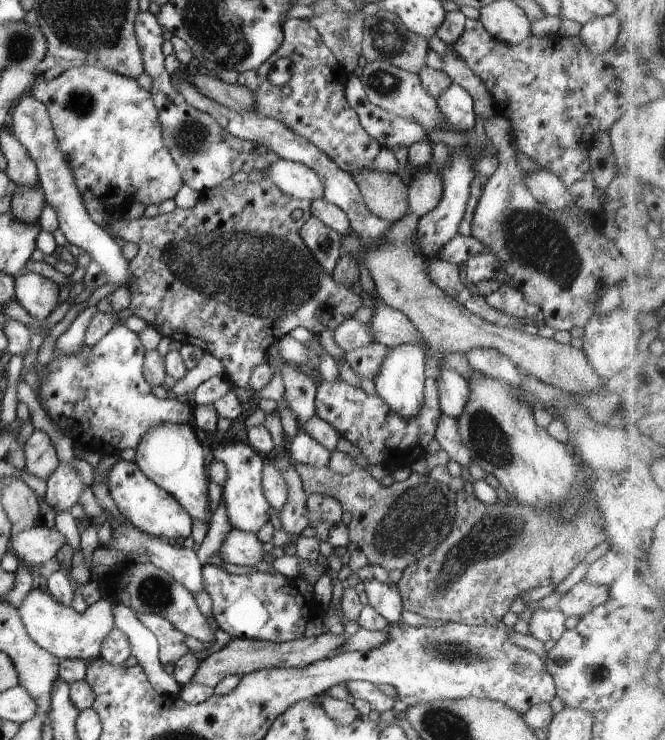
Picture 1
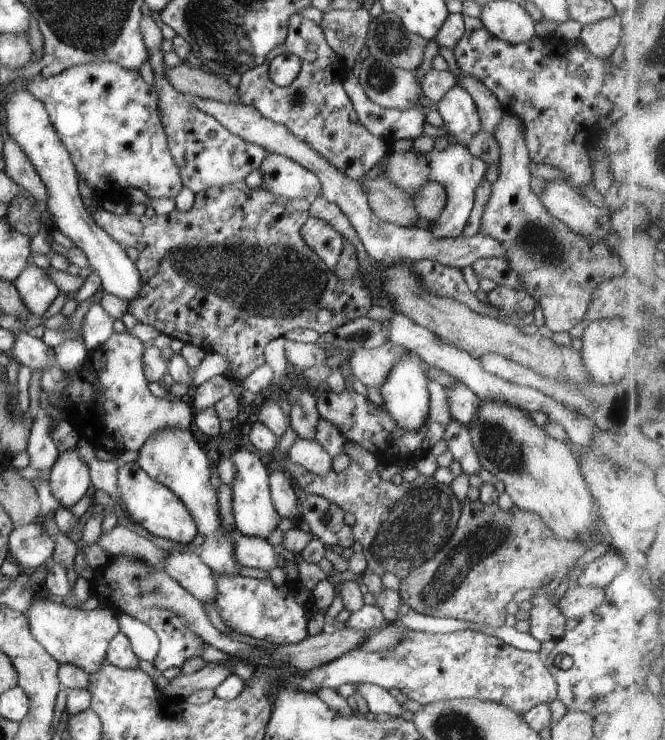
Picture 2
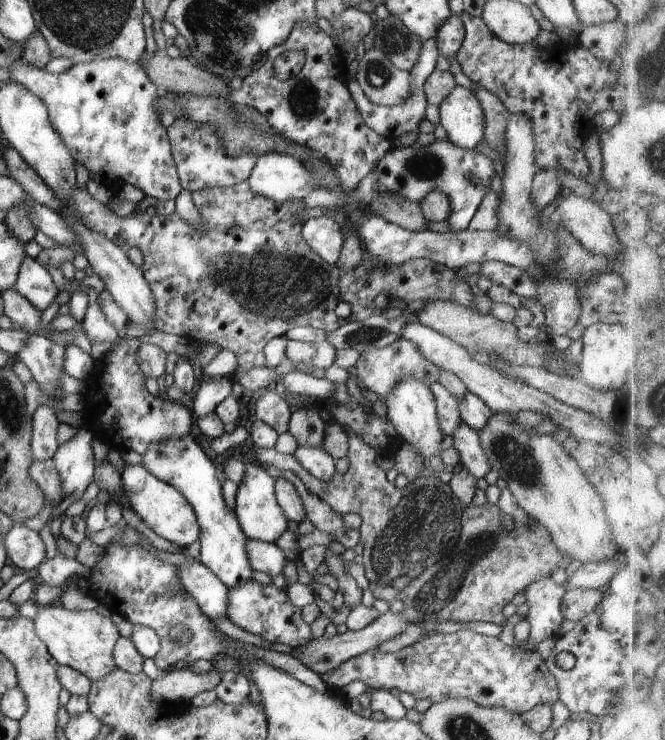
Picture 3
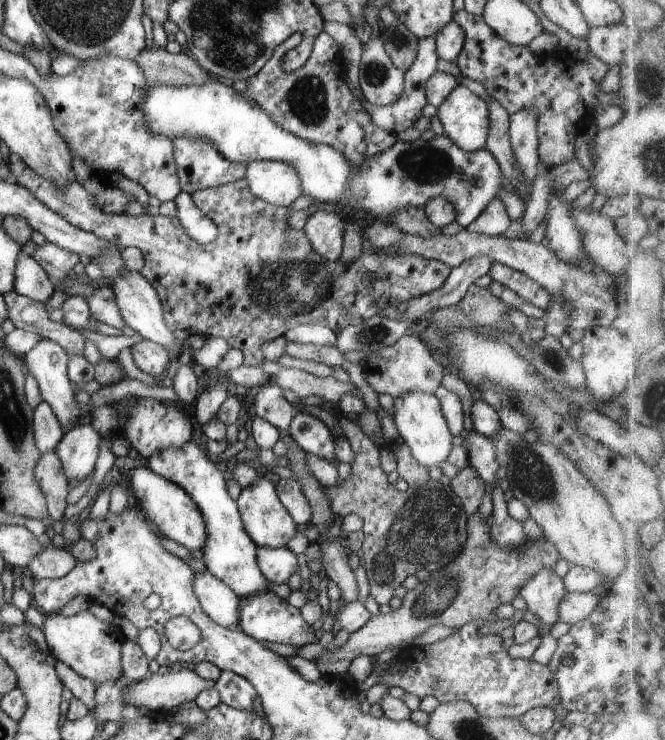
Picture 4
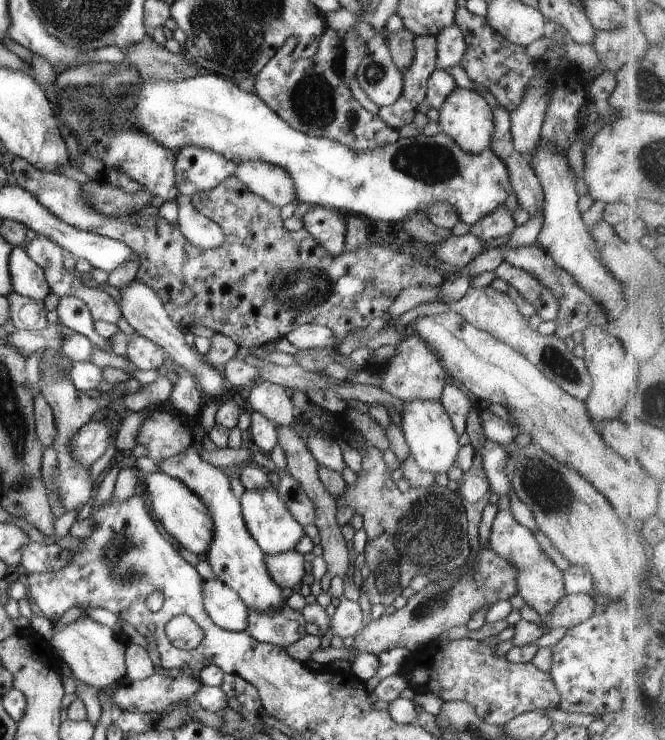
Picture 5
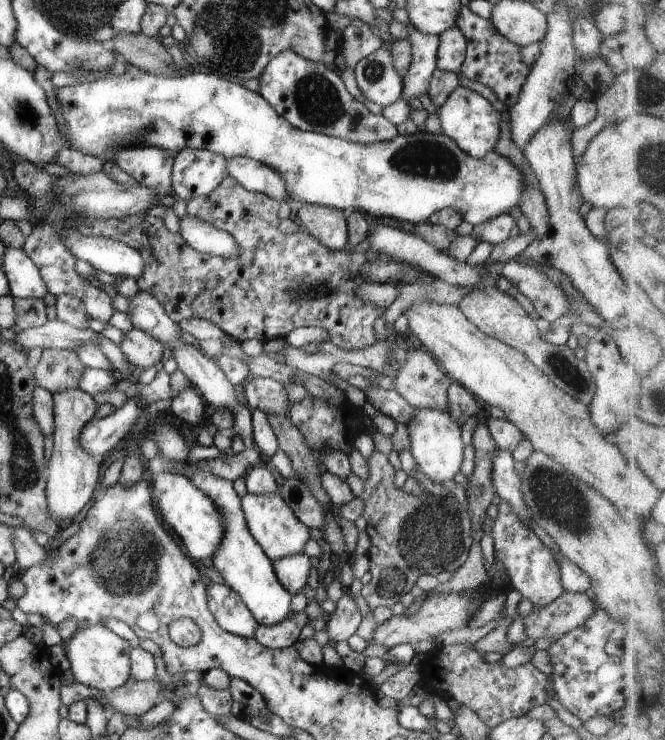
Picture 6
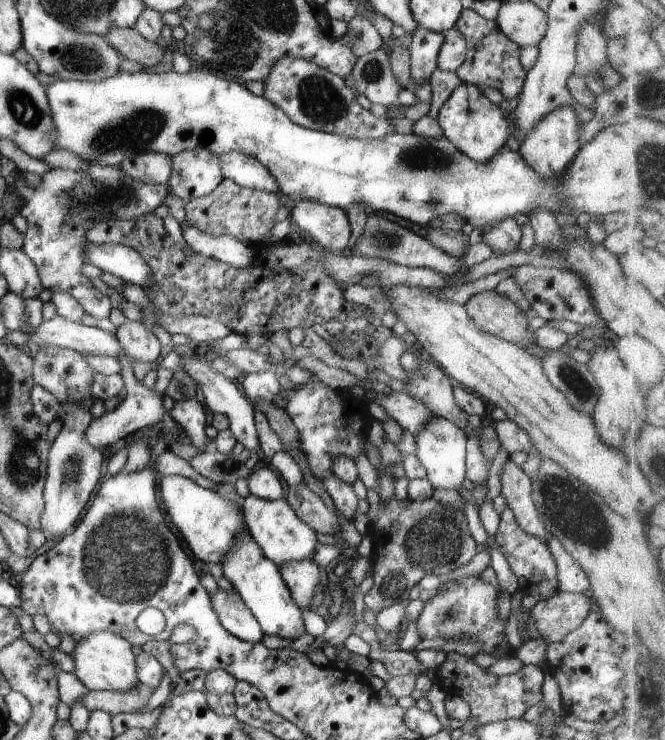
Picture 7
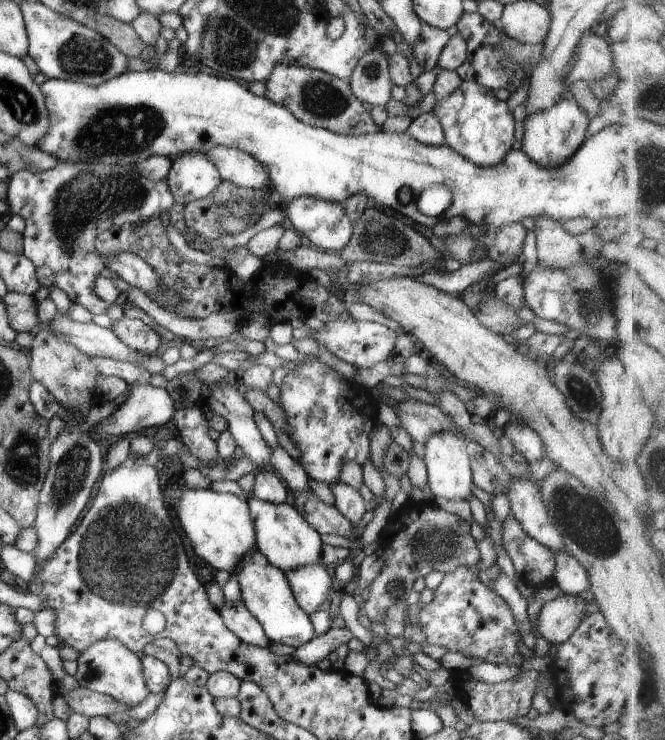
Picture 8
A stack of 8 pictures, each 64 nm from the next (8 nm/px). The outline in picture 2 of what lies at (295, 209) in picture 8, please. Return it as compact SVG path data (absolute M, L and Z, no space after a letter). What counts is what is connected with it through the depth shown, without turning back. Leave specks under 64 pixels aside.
M310 217L302 225L301 235L304 242L316 253L316 256L334 270L346 240L336 232L328 222L321 218Z

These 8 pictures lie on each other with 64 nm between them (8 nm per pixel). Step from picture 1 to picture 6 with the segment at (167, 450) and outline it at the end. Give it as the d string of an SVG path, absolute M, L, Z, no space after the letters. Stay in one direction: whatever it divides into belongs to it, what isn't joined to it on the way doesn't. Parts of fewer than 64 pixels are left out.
M185 461L180 464L184 464L188 470L186 472L172 472L172 474L186 476L188 482L192 482L204 494L208 494L208 498L212 498L212 502L218 506L220 518L224 520L223 540L216 548L216 554L212 554L212 558L210 558L214 570L220 573L226 585L240 595L241 601L257 618L259 624L276 626L276 624L288 620L288 616L293 614L293 594L278 582L276 572L272 568L272 561L264 554L262 547L250 534L241 509L241 498L234 491L233 482L226 480L226 478L220 478L220 476L208 474L208 470L202 470L200 466L196 466L196 462Z

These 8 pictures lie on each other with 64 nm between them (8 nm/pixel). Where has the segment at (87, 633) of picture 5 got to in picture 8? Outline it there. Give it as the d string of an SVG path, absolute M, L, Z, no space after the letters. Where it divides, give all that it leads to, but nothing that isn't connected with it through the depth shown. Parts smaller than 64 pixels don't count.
M100 638L98 642L92 642L92 646L88 646L84 652L80 652L75 678L82 688L108 694L128 706L135 707L145 702L151 693L146 686L140 660L135 652L124 646L124 642L116 638Z

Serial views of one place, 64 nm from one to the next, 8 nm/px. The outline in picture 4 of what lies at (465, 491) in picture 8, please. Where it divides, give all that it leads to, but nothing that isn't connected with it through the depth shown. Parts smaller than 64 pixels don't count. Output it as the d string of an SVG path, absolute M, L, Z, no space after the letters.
M410 390L408 394L394 398L393 411L392 420L398 429L398 434L410 448L414 460L428 469L432 466L441 467L446 462L448 454L452 452L454 444L452 444L453 436L450 434L450 428L446 424L444 414L442 414L438 398L434 394L428 394L428 392Z

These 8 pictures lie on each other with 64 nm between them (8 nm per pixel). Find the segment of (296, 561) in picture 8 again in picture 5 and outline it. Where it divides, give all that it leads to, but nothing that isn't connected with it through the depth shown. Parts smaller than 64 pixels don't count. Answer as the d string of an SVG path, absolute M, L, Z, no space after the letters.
M272 486L258 488L258 490L246 490L240 496L239 501L244 524L264 554L280 554L286 550L295 550L296 544L304 538L303 526L296 522L296 519L288 512L277 490Z

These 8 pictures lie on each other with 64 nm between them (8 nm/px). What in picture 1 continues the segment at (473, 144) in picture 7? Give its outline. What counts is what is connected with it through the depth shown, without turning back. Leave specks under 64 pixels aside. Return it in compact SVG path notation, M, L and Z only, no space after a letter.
M450 84L436 100L446 122L450 122L457 131L472 132L474 130L476 115L473 100L471 94L461 86Z

